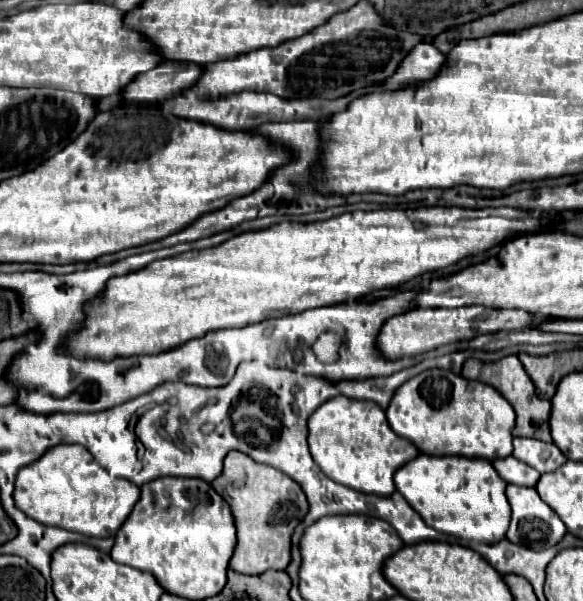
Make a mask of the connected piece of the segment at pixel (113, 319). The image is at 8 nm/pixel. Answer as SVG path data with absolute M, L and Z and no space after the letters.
M433 206L433 208L415 208L415 210L377 210L377 212L363 212L363 210L355 210L355 212L345 212L341 216L335 216L331 220L325 222L311 222L311 224L299 224L299 222L281 222L275 226L269 226L265 230L253 230L253 232L243 232L239 236L229 238L227 242L215 246L215 248L207 248L207 250L193 250L193 252L183 252L179 256L171 256L171 258L163 258L163 260L155 260L149 266L145 266L143 270L125 274L125 276L117 276L111 278L107 284L107 290L101 294L99 300L93 300L87 306L87 320L85 320L85 328L81 332L71 334L69 342L67 342L67 350L75 350L75 354L91 354L91 358L115 358L115 354L159 354L163 350L171 350L171 346L181 346L183 342L189 342L191 338L201 338L207 332L213 330L223 330L227 326L231 328L243 328L255 322L263 322L267 318L281 318L281 316L289 316L289 314L299 314L303 310L311 310L311 308L321 308L321 306L335 306L335 304L347 304L347 302L355 302L371 292L379 292L379 290L391 290L391 288L399 288L401 284L427 274L427 272L435 272L435 270L443 270L447 266L457 264L459 260L467 258L467 256L475 256L479 252L485 252L497 244L505 244L513 238L519 236L527 236L527 234L543 234L543 232L553 232L555 224L559 224L563 220L561 212L533 212L533 210L519 210L519 208L481 208L481 210L469 210L469 208L457 208L457 206Z

